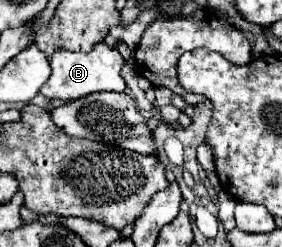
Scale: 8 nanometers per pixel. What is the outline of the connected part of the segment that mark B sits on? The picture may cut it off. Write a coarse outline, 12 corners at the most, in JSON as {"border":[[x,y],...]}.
{"border":[[117,47],[55,51],[41,87],[63,103],[123,91]]}

